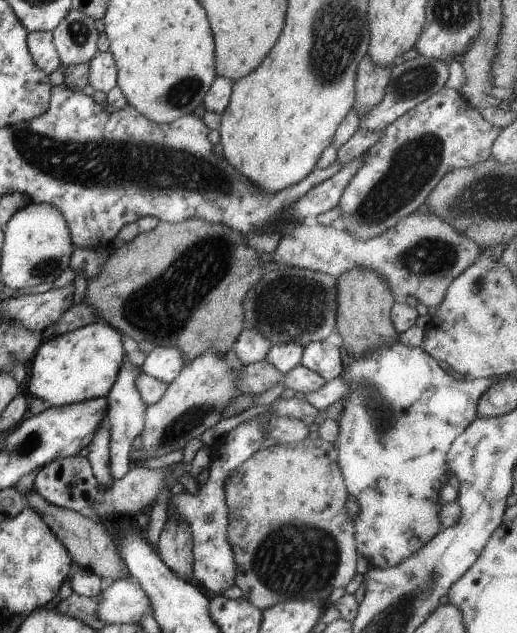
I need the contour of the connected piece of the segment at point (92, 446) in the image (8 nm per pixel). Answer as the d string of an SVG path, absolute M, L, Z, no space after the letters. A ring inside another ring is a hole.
M105 416L104 421L98 427L98 430L95 432L95 435L92 437L92 440L88 443L87 447L89 448L89 453L87 454L86 458L89 460L91 464L91 469L95 479L98 481L99 484L103 485L104 489L109 489L111 484L115 481L110 474L109 466L108 466L108 443L109 443L109 432L108 432L108 425L105 423Z

